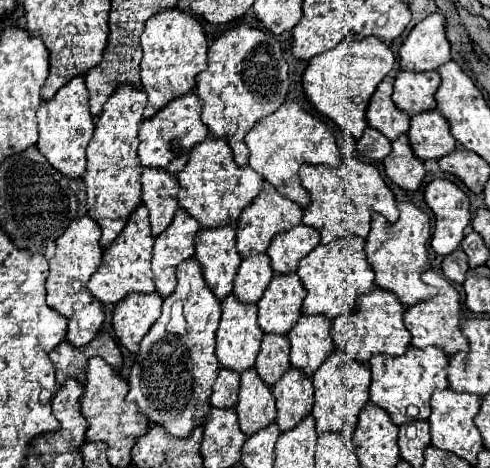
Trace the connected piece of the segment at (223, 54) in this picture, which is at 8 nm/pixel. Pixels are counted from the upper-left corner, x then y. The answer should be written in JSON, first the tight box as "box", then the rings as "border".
{"box":[196,25,290,165],"border":[[[238,25],[226,33],[222,33],[212,47],[208,49],[208,69],[198,75],[196,95],[202,99],[202,121],[206,123],[212,137],[226,137],[230,149],[234,151],[234,161],[238,165],[248,163],[248,147],[244,143],[246,133],[264,117],[272,115],[288,97],[290,79],[288,79],[288,65],[282,57],[280,43],[272,33],[264,29],[254,29],[250,25]]]}

